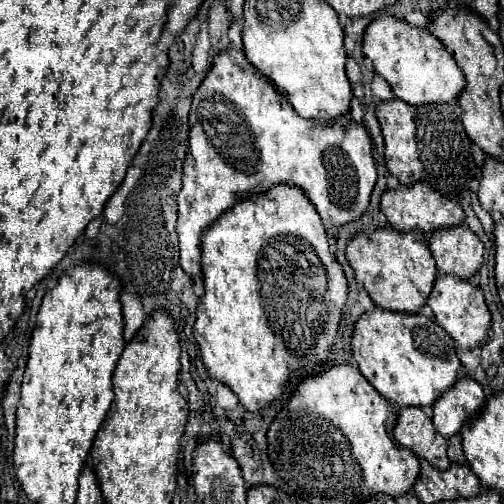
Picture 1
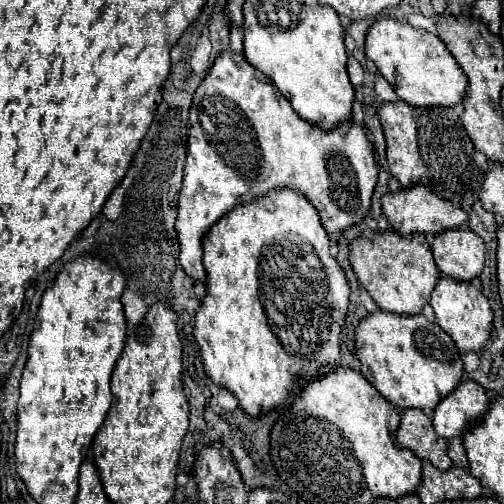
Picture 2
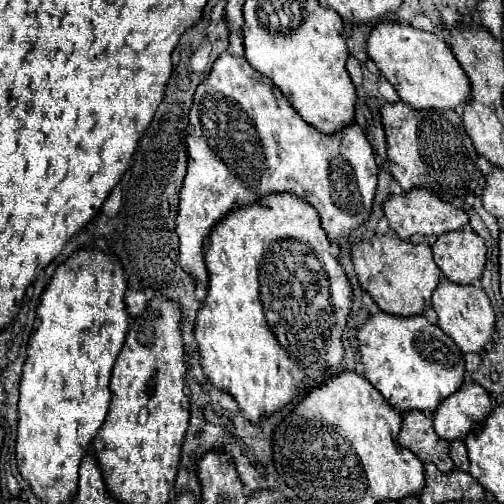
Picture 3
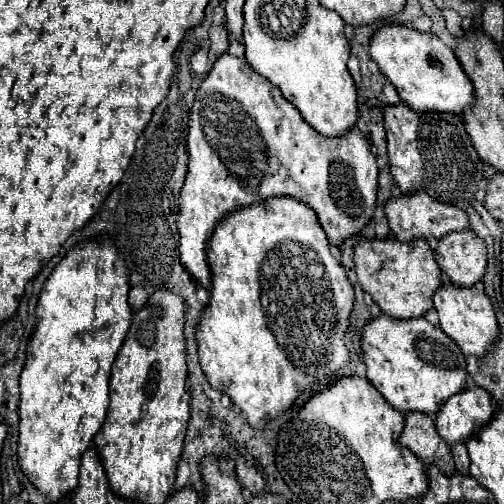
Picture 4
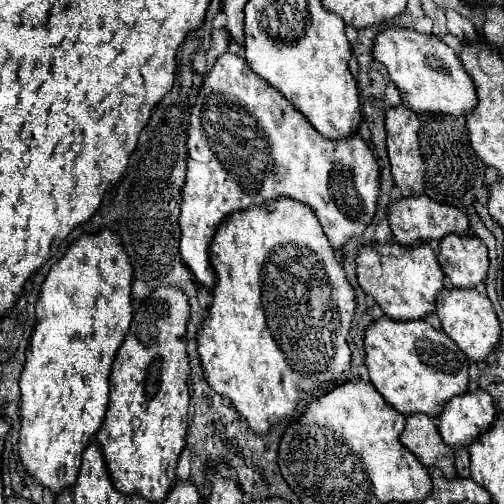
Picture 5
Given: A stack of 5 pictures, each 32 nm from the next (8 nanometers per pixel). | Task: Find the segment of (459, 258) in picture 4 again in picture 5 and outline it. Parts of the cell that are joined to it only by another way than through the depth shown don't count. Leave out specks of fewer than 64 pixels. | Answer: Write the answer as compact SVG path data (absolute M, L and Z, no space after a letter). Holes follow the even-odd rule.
M470 232L444 236L436 258L456 288L474 288L486 280L488 250L484 242Z

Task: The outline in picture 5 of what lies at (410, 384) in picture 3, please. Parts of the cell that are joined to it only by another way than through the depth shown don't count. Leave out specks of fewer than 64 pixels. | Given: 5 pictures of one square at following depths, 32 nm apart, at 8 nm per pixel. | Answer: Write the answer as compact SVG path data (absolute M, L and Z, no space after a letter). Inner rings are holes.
M382 316L366 328L364 350L370 382L384 400L404 416L422 412L436 418L452 396L468 390L468 360L464 352L442 330L434 330L426 320L396 322Z

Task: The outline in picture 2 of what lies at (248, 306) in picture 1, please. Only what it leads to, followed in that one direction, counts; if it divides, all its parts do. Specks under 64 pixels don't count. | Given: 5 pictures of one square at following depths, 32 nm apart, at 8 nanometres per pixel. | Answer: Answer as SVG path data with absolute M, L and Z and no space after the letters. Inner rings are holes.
M290 188L270 190L254 202L232 208L202 240L206 296L196 312L194 338L200 346L206 374L218 386L228 388L238 398L242 410L254 418L286 402L296 388L340 366L338 336L348 310L350 286L338 260L330 256L328 246L328 234L320 224L316 208Z

